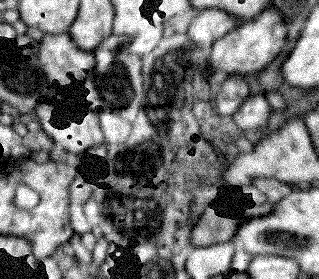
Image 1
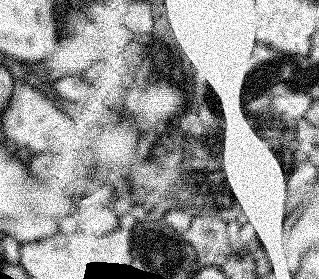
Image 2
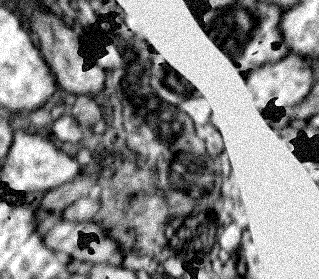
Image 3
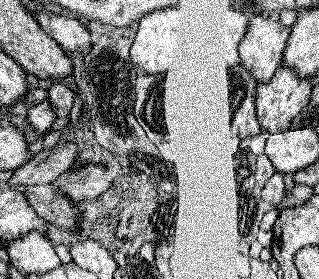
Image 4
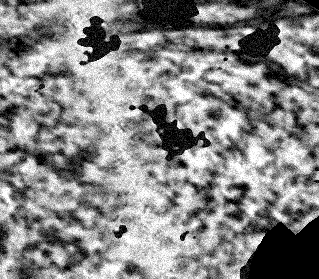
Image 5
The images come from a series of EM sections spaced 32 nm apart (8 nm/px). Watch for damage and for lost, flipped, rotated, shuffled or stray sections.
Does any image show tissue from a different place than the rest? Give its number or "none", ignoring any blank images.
5

